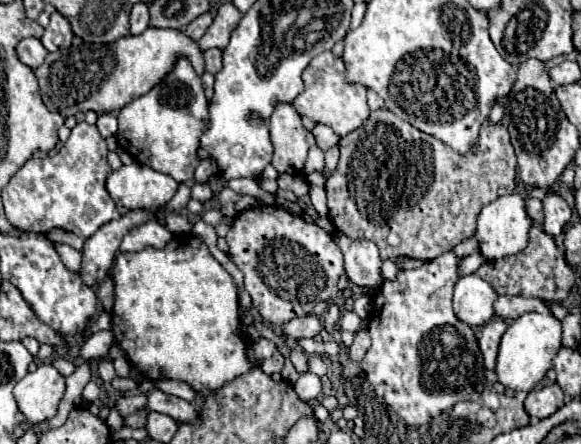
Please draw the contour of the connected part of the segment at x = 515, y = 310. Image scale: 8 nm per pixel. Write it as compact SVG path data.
M500 295L494 303L496 315L502 319L518 319L524 313L530 311L538 311L538 313L546 313L552 315L550 307L536 297L512 297L512 295Z

